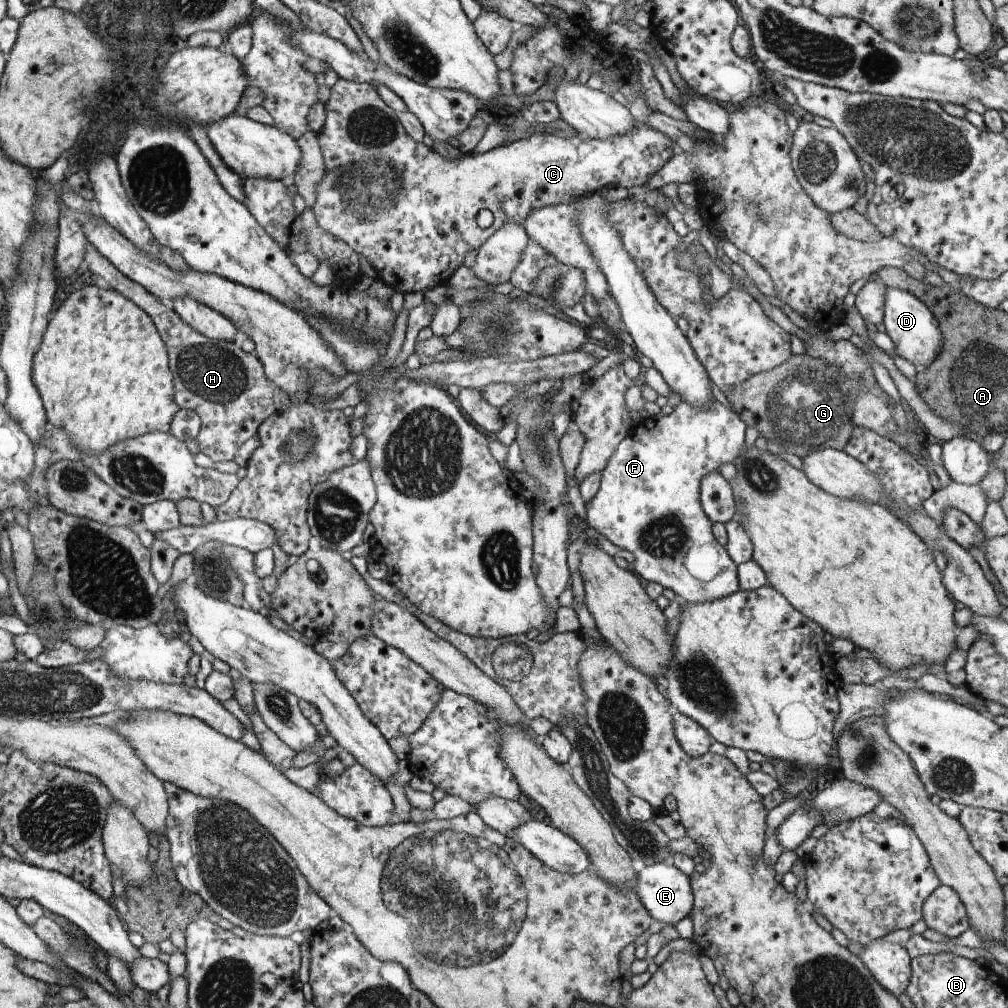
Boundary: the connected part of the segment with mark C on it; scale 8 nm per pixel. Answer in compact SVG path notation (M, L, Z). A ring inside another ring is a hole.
M340 78L330 92L330 100L325 104L325 124L318 133L326 175L312 207L317 224L346 242L358 255L364 255L382 276L382 281L404 296L447 284L454 272L466 263L467 257L477 254L509 221L524 227L536 208L568 203L568 200L605 188L644 186L674 156L670 136L648 125L637 124L626 135L610 136L606 140L580 135L562 138L537 134L498 146L484 154L468 153L462 154L462 158L448 160L433 148L408 136L398 114L380 97L374 85ZM482 208L494 215L492 226L484 230L476 223Z

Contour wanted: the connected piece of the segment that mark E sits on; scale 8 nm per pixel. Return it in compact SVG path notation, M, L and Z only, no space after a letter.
M657 863L646 866L637 876L635 892L652 919L675 926L691 915L694 910L694 890L691 888L691 881L688 880L686 873L681 872L671 863Z

